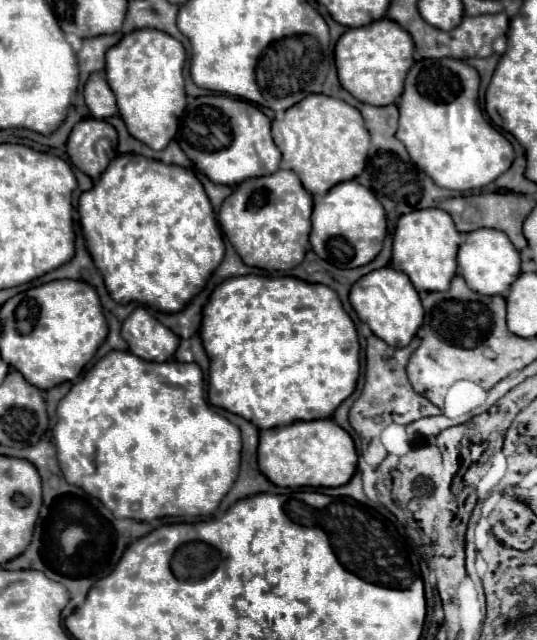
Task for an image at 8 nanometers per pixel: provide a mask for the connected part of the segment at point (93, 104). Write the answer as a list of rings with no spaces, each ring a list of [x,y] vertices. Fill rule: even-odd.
[[[92,73],[84,87],[84,101],[90,113],[98,119],[108,119],[118,113],[114,91],[110,89],[106,77],[102,73]]]

